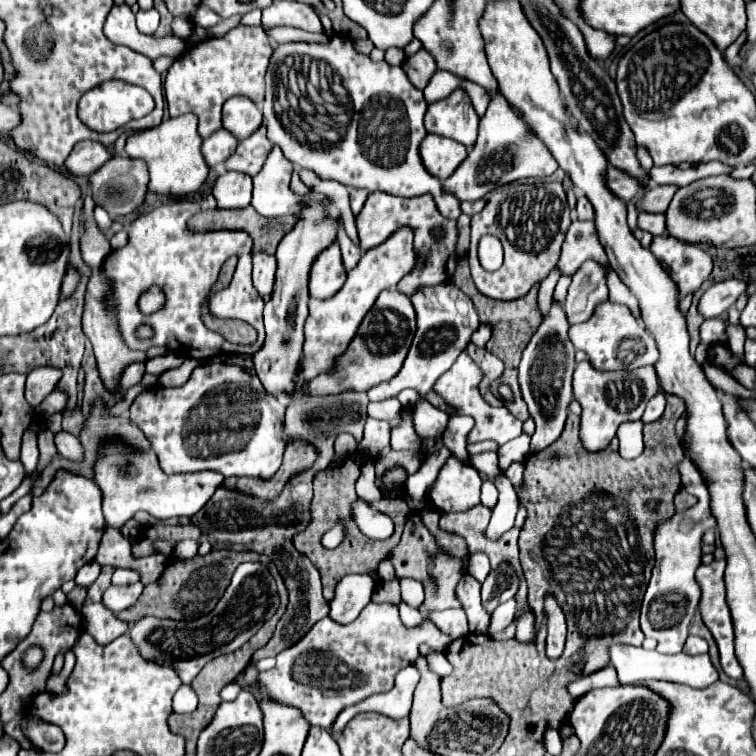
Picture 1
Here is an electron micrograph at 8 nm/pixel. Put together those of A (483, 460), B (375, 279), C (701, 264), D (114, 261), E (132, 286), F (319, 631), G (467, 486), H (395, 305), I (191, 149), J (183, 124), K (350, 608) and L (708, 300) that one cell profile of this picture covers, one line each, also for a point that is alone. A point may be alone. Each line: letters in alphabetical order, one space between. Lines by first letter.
A
B
C
D E
F
G
H
I J
K
L

